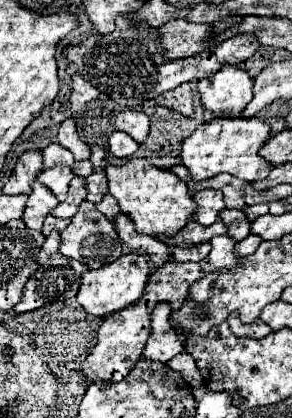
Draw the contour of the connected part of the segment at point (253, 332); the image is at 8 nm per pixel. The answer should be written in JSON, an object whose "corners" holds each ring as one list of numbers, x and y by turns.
{"corners":[[231,312,229,318,227,318,229,326,231,326,231,332,237,334,237,336,245,336,245,338,265,338,267,334,271,334,271,328,261,320,253,320,251,324,243,324,237,316,237,312]]}

